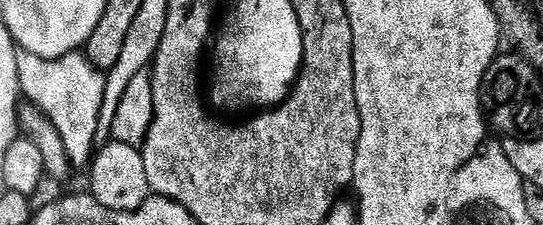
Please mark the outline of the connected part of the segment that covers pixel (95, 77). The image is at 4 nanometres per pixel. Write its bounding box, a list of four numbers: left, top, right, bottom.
[16,49,105,167]

